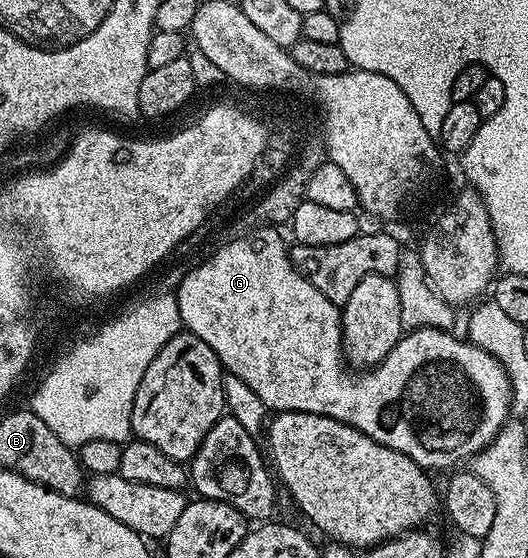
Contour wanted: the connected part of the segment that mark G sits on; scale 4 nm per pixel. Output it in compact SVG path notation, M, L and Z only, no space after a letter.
M264 225L256 231L249 231L246 235L241 235L238 239L230 238L218 249L214 255L209 255L201 264L190 266L189 272L183 277L181 284L175 289L175 298L179 305L179 317L181 318L184 330L191 332L199 341L207 341L211 349L219 357L222 368L228 374L239 377L259 396L259 401L263 401L270 412L278 411L302 411L303 413L315 413L316 415L326 415L340 423L351 425L359 429L359 433L367 433L379 445L387 445L387 449L395 449L395 453L403 453L403 457L411 457L420 467L424 467L426 472L441 471L444 467L448 469L456 468L464 461L472 460L474 455L478 455L492 439L499 434L511 415L511 388L509 385L509 375L506 373L501 362L491 353L479 349L468 338L456 339L449 329L440 327L419 327L409 329L402 334L401 340L383 357L383 361L372 369L348 369L345 358L345 348L341 345L341 313L342 308L338 304L327 301L307 277L303 277L297 271L297 266L293 264L290 248L285 248L285 239L280 235L278 228L273 225Z

